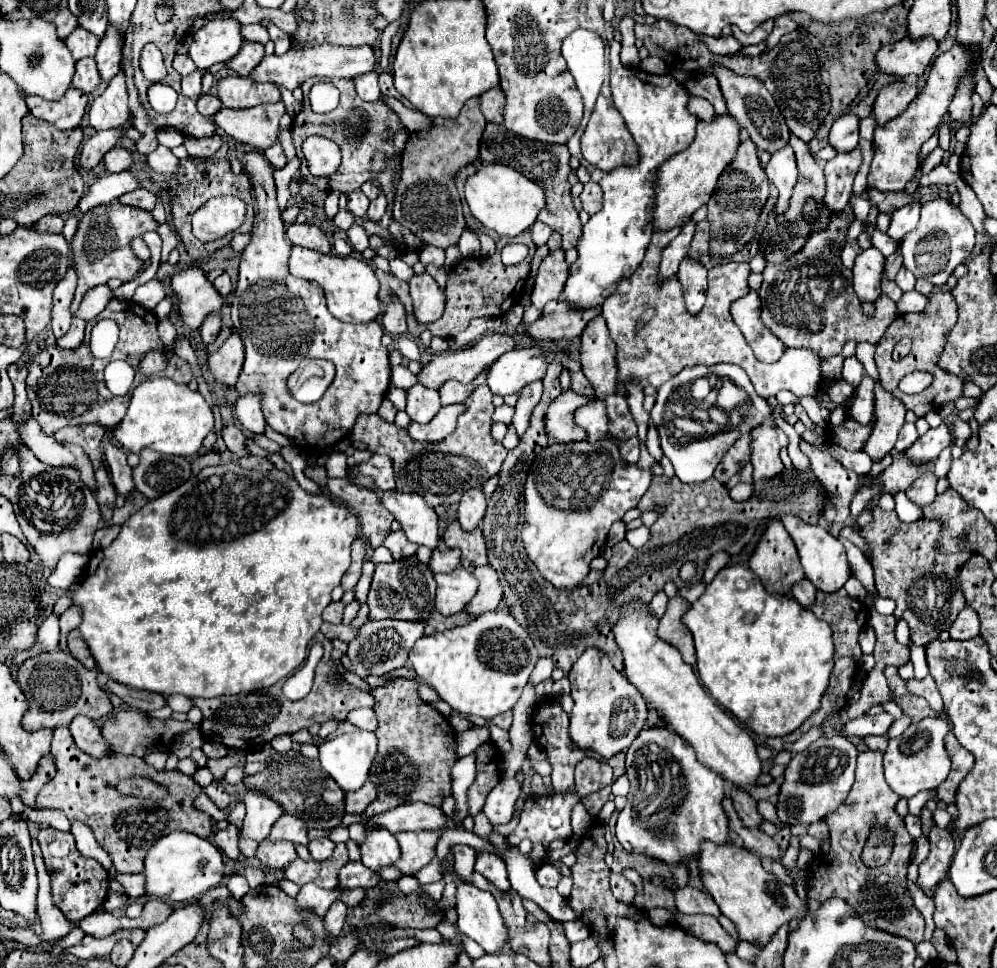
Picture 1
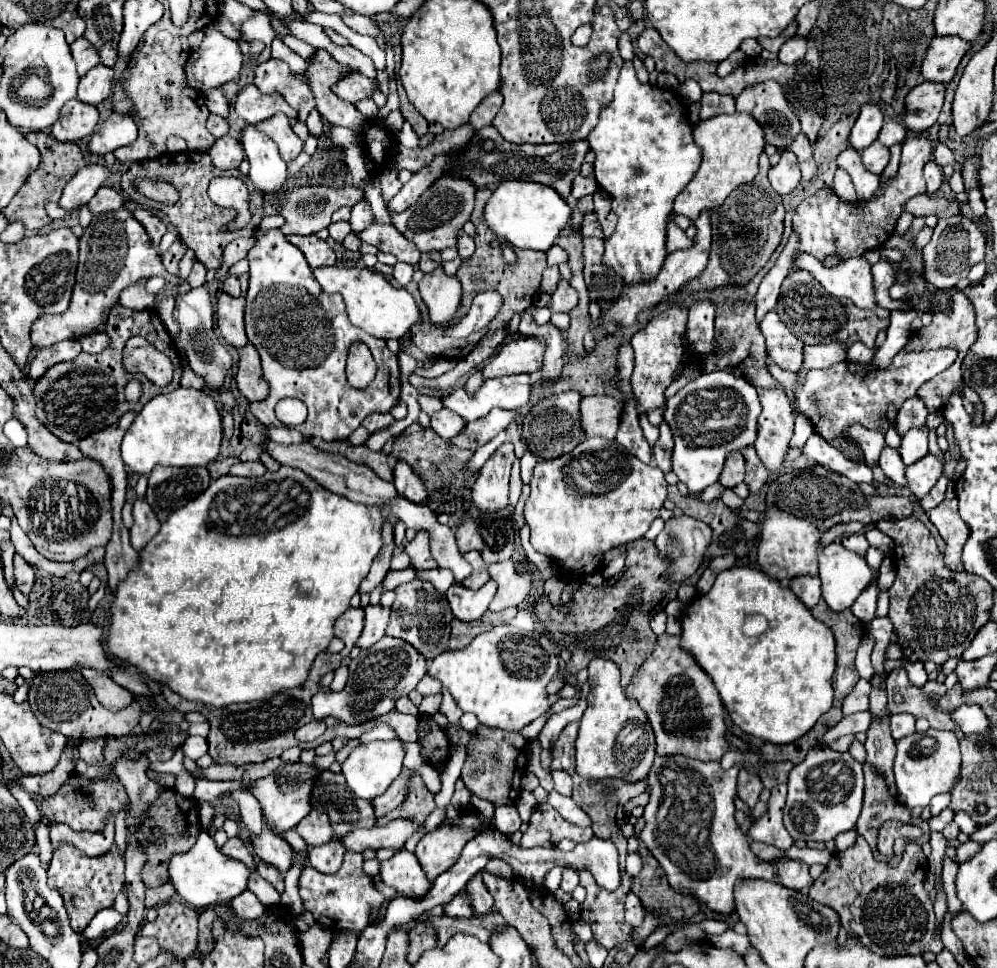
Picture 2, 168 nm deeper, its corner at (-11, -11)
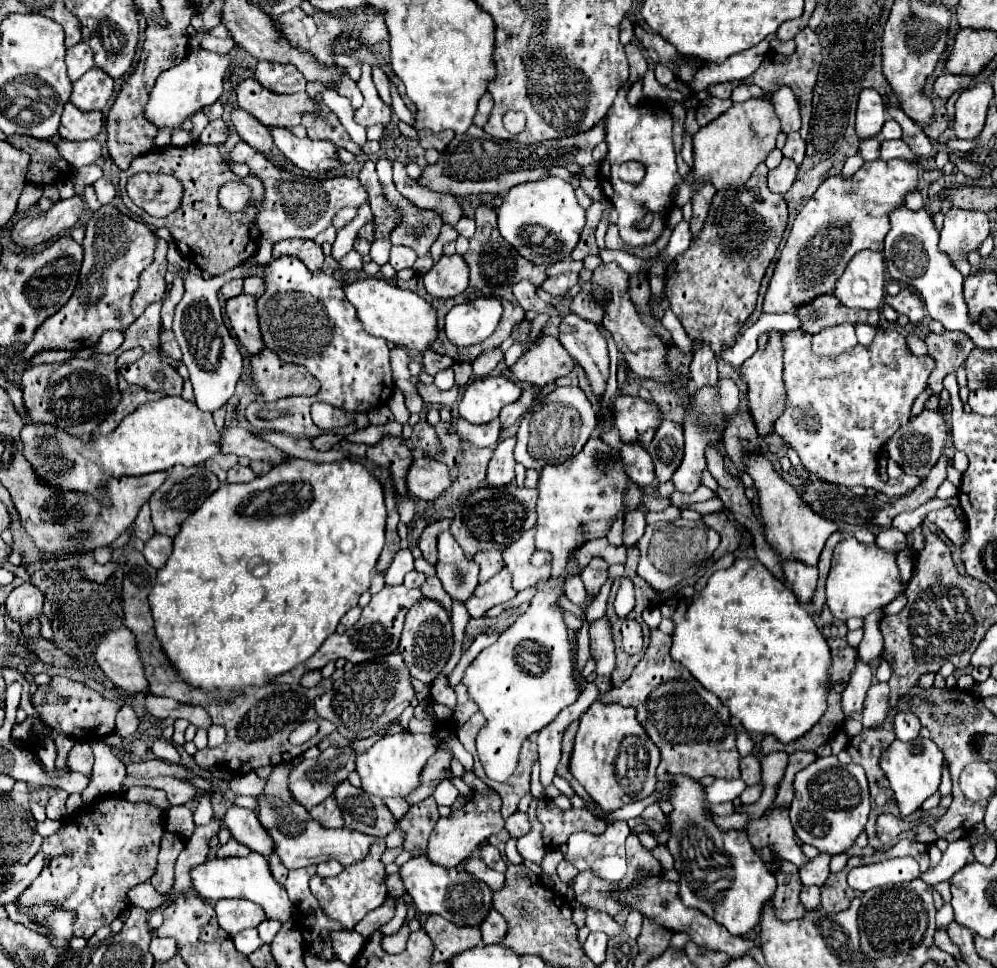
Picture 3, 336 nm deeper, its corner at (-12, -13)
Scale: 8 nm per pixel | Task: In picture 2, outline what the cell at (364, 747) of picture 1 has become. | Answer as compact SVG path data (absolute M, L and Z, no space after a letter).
M371 741L367 745L357 745L351 755L345 759L345 763L341 765L341 773L345 775L347 785L351 787L351 791L361 797L361 799L375 799L377 795L385 793L385 789L399 777L401 767L403 767L403 749L397 741Z

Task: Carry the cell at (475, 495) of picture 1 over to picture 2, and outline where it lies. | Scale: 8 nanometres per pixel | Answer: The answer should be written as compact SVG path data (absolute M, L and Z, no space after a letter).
M507 441L483 465L479 479L471 489L473 503L481 513L499 513L507 507L509 473L513 459L513 443Z

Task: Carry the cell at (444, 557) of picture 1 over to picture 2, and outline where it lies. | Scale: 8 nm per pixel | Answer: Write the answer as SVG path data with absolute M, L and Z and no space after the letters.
M469 551L469 553L465 553L463 557L471 563L473 573L471 573L467 579L463 579L461 585L463 585L463 587L469 587L469 589L479 589L479 587L483 587L483 585L489 581L489 573L487 573L487 565L483 563L479 551Z

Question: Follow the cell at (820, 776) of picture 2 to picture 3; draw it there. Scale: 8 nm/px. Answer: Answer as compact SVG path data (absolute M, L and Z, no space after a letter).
M830 755L830 757L818 757L806 769L796 773L794 801L790 807L790 821L792 821L794 831L802 839L802 843L814 845L818 851L828 853L828 855L844 853L848 847L854 845L856 837L864 831L864 825L868 821L868 813L870 813L870 791L868 791L866 773L860 765L856 765L856 763L842 765L834 755Z

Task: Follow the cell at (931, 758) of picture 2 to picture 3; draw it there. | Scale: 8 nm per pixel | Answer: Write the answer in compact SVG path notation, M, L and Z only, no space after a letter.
M894 739L880 755L880 769L884 771L894 797L898 801L900 813L902 815L912 815L916 809L922 807L922 803L938 791L940 785L940 775L942 775L942 763L944 763L944 753L932 743L932 739L914 739L914 741L898 741Z

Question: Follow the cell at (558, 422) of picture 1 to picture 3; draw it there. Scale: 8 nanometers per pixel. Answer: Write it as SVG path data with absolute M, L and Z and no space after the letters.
M618 395L612 401L612 411L620 439L624 443L636 441L644 431L658 429L662 423L662 413L656 403L646 403L640 397Z

